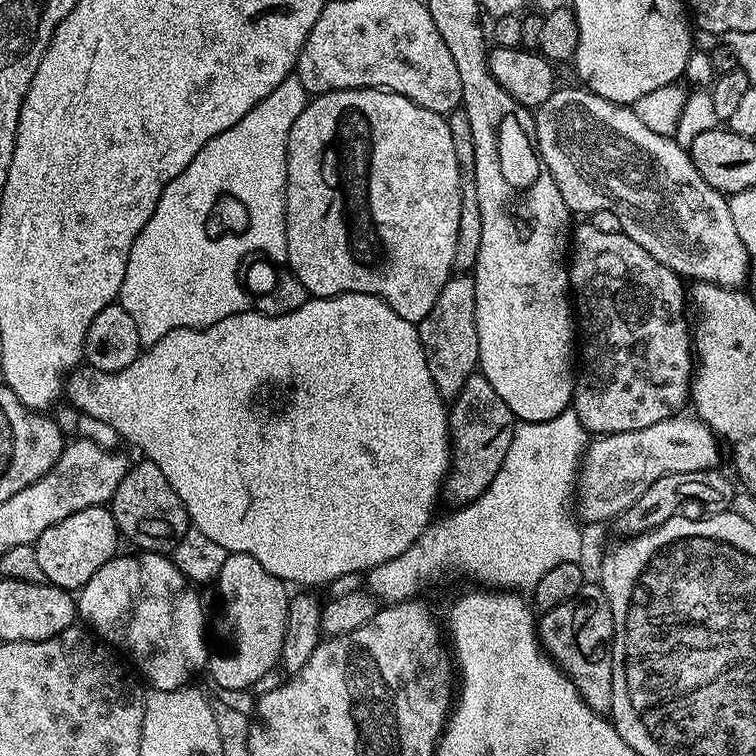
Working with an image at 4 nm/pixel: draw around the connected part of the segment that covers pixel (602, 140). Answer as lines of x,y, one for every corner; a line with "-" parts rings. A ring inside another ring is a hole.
583,86
575,87
557,87
534,112
536,147
569,213
610,210
618,217
620,231
634,238
642,250
654,254
662,266
677,276
692,282
740,288
750,267
746,246
742,238
738,238
738,230
734,230
734,218
730,218
725,193
714,190
714,186
698,174
689,149
672,136
650,130
631,107
610,102

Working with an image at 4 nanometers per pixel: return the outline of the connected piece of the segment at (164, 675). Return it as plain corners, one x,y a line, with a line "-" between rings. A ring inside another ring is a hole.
143,550
135,554
137,556
113,556
102,570
98,570
98,574
94,574
94,578
90,578
90,582
79,589
78,616
103,643
121,653
128,652
129,658
136,663
135,671
140,671
153,689
174,691
185,687
191,681
188,679
208,663
210,644
204,641
204,608
196,597
196,588
180,572
172,558

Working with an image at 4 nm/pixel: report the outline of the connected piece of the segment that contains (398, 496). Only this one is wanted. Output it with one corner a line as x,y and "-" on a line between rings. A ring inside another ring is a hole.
344,292
340,296
309,298
302,307
294,310
294,314
267,316
261,312
249,310
234,314
230,318
222,318
222,322
214,322
208,328
170,330
170,334
166,334
158,342
147,345
140,355
134,358
134,362
130,362
130,366
126,366
120,372
103,372
91,366
81,366
69,372
66,377
66,400
69,400
77,408
77,413
89,415
90,418
96,418
103,424
110,425
124,444
125,442
133,444
141,452
139,455
143,459
154,462
154,466
158,466
158,470
162,470
162,474
166,474
166,482
170,482
170,486
174,486
178,498
182,498
182,502
186,506
191,527
206,534
206,538
210,538
211,541
218,542
218,545
224,547
228,553
245,552
250,554
250,558
262,562
262,566
266,566
266,570
270,570
270,574
274,574
279,580
283,580
289,585
316,586
312,584
321,584
321,586
327,586
332,580
344,574
352,575
355,572
364,574
371,568
378,567
392,558
397,558
398,554
402,554
407,547
415,542
429,521
433,519
432,503
436,499
438,501
441,499
444,478
448,475
448,469
452,463
452,437
448,429
450,408
444,397
440,395
438,386
434,386
434,378
430,378
430,366
426,362
426,354
420,341
419,327
406,322
406,318
398,318
398,314
394,314
394,310
390,310
386,301
370,294

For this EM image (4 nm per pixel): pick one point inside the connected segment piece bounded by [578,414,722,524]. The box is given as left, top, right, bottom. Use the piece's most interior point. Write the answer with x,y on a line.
616,470

